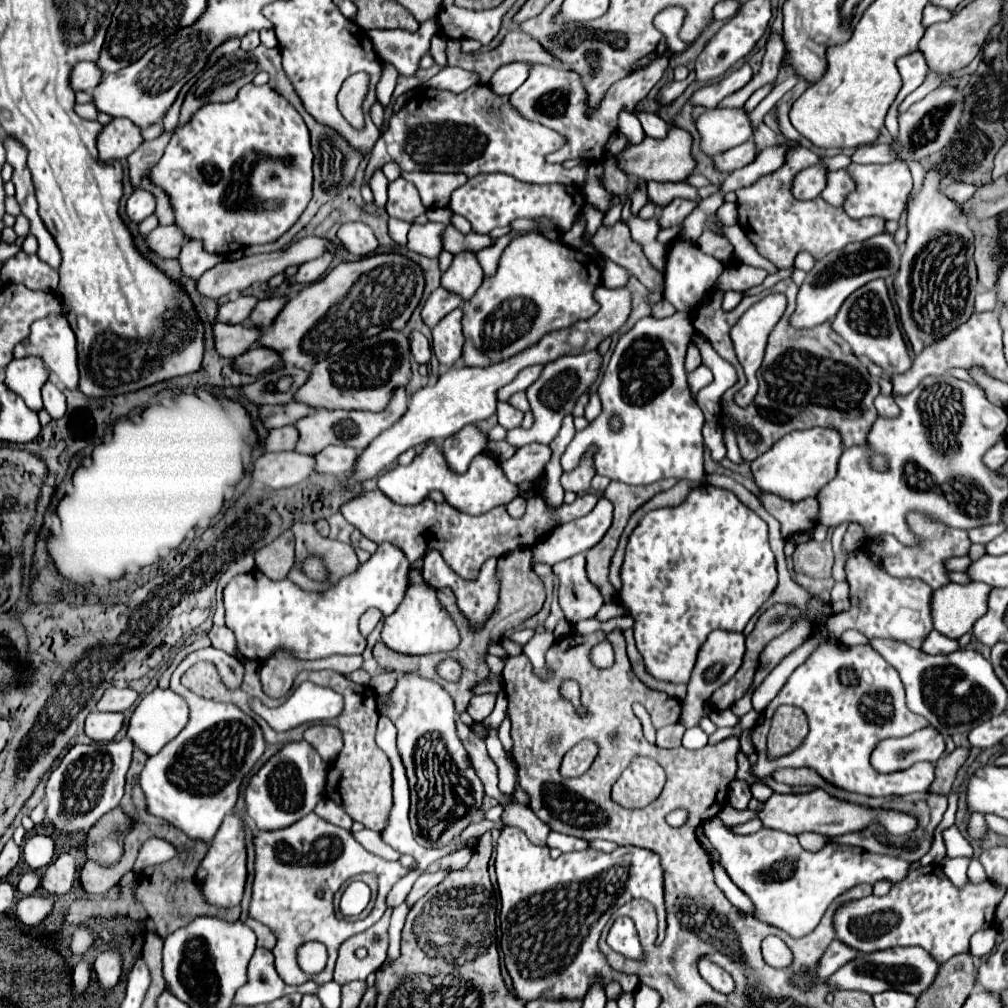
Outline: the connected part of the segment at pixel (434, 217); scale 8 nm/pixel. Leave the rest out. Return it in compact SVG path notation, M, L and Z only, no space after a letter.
M446 207L446 209L430 209L426 211L426 217L430 221L442 221L446 225L450 225L450 217L452 217L452 211Z

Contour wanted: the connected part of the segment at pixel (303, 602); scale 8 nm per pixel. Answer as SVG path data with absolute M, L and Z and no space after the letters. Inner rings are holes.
M380 543L378 551L370 555L366 563L360 563L360 571L342 577L336 585L332 585L322 593L304 591L290 579L272 581L262 571L252 569L248 573L236 575L224 587L226 627L234 631L238 651L248 659L266 660L280 649L288 651L290 655L294 655L294 659L300 659L300 661L324 659L330 655L360 655L366 647L366 639L358 631L358 619L368 607L376 607L384 615L394 613L408 589L408 571L410 571L410 563L406 561L404 553L400 549L394 549L394 545L390 543Z

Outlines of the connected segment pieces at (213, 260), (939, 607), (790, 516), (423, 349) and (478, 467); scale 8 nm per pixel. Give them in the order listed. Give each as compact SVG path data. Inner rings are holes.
M188 241L182 247L182 251L178 255L178 261L180 261L182 275L186 275L190 279L198 279L206 269L212 269L214 265L222 263L224 257L214 255L214 253L206 253L202 249L202 245L198 245L198 241Z
M948 583L932 591L930 613L934 629L950 639L968 633L978 617L986 613L986 595L990 585L984 583Z
M762 493L760 501L766 511L780 521L784 539L788 539L790 533L802 533L802 529L812 529L818 521L818 503L814 497L790 503L772 493Z
M416 329L410 333L410 353L420 365L426 365L430 361L430 355L432 355L428 339Z
M436 445L426 447L410 465L398 465L386 471L378 479L378 489L398 505L414 505L426 499L430 491L440 491L448 505L468 515L482 515L498 505L510 503L518 495L518 487L506 481L506 475L498 469L498 461L494 461L494 457L486 457L486 453L480 453L472 459L464 475L456 475L450 473L442 451Z

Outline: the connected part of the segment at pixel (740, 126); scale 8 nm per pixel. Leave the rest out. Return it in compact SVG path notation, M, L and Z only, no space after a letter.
M708 109L696 119L700 149L708 157L724 153L752 137L752 125L744 109Z

